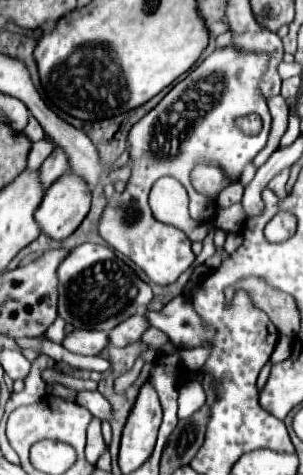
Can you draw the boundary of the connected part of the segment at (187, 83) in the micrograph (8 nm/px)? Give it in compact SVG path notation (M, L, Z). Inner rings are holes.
M233 45L215 49L199 67L195 67L183 81L179 81L155 109L151 109L131 127L127 135L131 179L119 197L111 197L107 201L99 221L99 233L113 249L133 259L149 275L151 281L169 285L177 281L177 277L195 261L189 237L185 237L181 229L165 225L153 217L147 203L153 183L165 175L181 179L181 185L189 193L191 217L195 221L209 221L215 217L215 201L193 189L189 183L189 173L195 165L207 161L219 165L227 183L235 183L239 181L243 169L253 161L253 157L267 145L271 113L267 109L265 97L261 95L259 83L269 67L269 59L269 53L245 51ZM247 113L257 113L263 119L263 131L255 137L241 135L241 131L233 127L233 119ZM181 115L199 117L195 121L187 121L185 127L181 127Z

